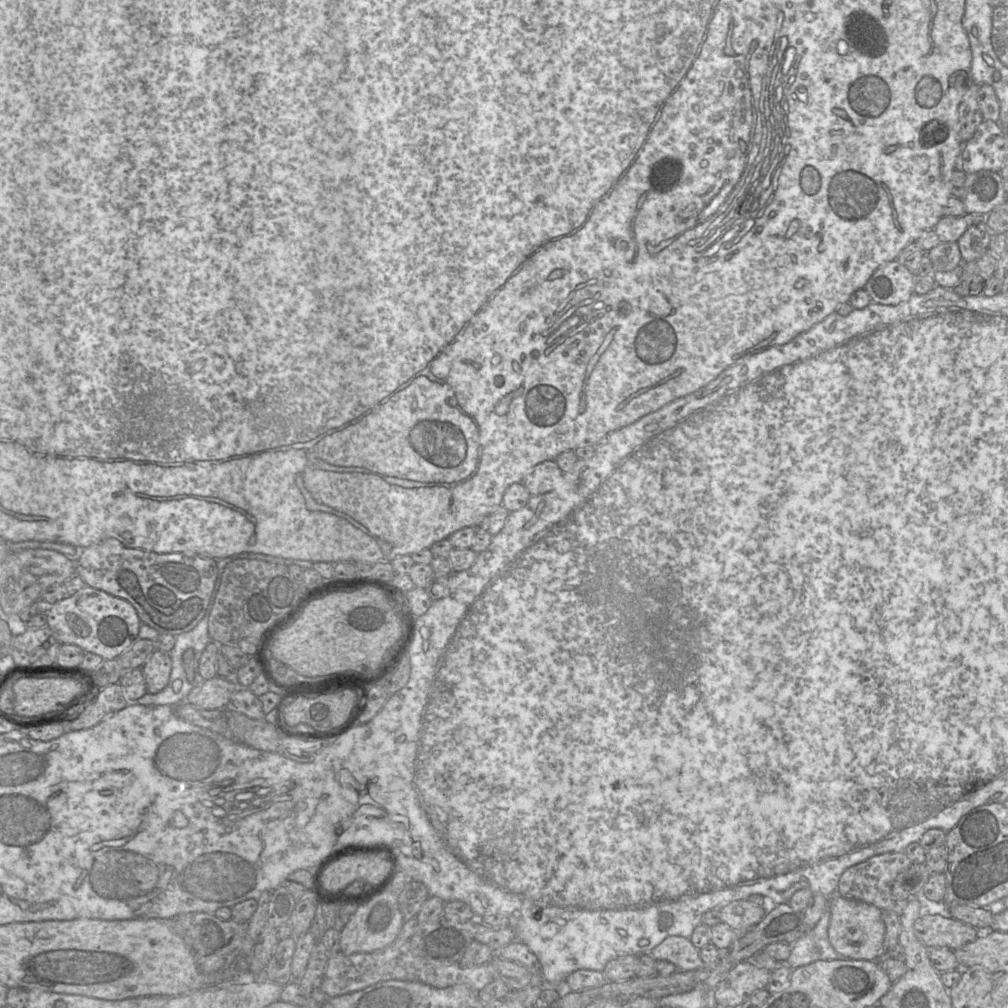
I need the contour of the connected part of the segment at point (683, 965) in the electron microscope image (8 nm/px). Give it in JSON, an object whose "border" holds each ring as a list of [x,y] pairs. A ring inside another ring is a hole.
{"border":[[[669,936],[652,949],[650,955],[656,960],[672,962],[678,971],[690,971],[706,967],[700,957],[700,951],[691,940],[682,936]]]}

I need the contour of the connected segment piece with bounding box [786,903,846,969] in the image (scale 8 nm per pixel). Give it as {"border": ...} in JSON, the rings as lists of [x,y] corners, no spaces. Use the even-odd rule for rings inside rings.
{"border":[[[829,903],[815,927],[807,931],[791,945],[791,953],[786,964],[791,968],[805,966],[818,960],[844,960],[832,947],[828,937],[830,922]]]}

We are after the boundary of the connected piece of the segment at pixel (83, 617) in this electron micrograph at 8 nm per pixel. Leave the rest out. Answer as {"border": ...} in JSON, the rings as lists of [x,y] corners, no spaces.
{"border":[[[85,585],[82,589],[53,604],[47,612],[47,625],[61,644],[73,644],[104,660],[118,658],[138,639],[142,622],[135,608],[125,599]]]}

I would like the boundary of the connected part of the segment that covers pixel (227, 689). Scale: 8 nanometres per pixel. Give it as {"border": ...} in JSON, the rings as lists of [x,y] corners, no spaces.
{"border":[[[216,676],[193,688],[186,701],[203,709],[230,707],[231,695],[236,687],[226,678]]]}

